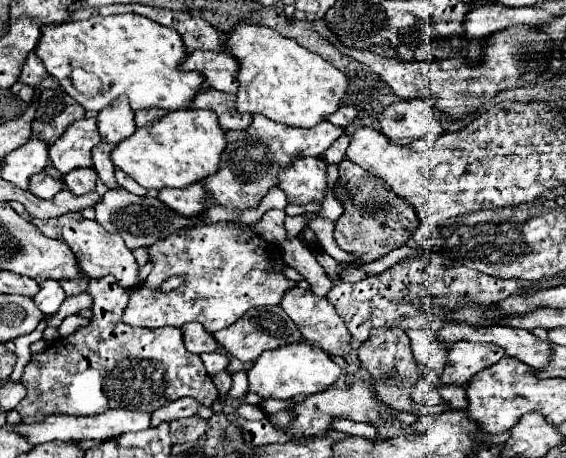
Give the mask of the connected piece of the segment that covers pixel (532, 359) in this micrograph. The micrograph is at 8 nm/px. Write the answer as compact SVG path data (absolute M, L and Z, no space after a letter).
M455 324L445 326L439 330L437 336L441 342L457 342L457 340L471 340L471 342L493 342L505 348L507 356L519 358L527 366L541 370L549 364L549 340L539 340L531 330L509 328L509 326L487 326L487 328L473 328L469 324Z

